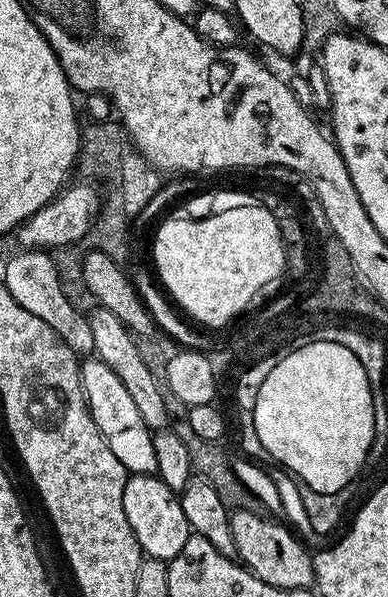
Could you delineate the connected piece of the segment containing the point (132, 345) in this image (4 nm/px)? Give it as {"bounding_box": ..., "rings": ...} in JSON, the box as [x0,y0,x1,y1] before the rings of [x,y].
{"bounding_box":[87,306,171,432],"rings":[[[94,306],[87,316],[94,341],[92,354],[101,359],[102,363],[123,381],[124,388],[136,404],[136,411],[143,417],[143,424],[149,427],[151,432],[166,430],[171,423],[171,411],[165,406],[163,396],[159,393],[158,377],[146,368],[142,360],[138,340],[125,328],[123,321],[119,321],[119,317],[111,313],[111,309]]]}

